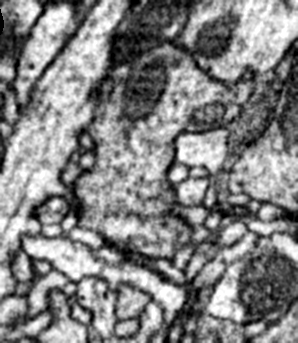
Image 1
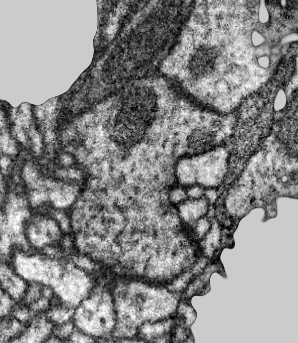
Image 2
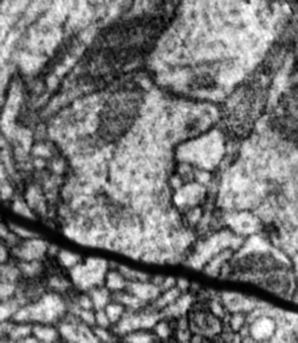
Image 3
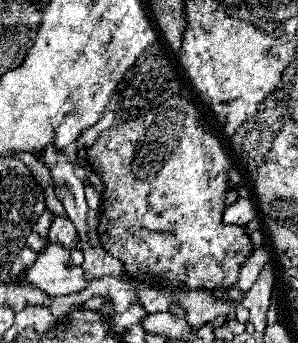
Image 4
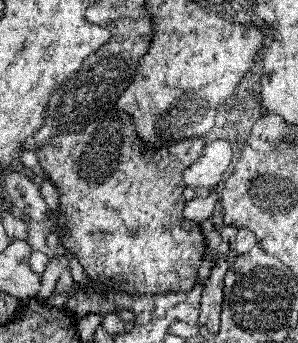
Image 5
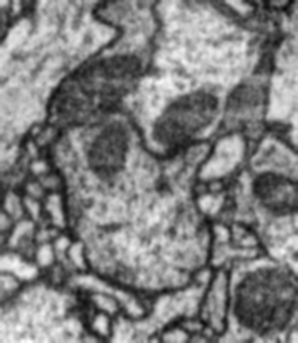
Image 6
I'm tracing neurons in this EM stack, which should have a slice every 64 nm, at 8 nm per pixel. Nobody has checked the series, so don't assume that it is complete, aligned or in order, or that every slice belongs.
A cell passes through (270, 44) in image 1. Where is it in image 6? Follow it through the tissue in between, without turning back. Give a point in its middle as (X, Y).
(202, 56)

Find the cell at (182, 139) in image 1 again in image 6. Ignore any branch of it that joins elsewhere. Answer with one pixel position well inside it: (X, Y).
(228, 152)

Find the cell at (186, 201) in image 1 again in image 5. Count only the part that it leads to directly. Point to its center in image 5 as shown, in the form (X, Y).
(199, 209)

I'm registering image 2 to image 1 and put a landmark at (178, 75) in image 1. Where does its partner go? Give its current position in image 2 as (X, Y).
(172, 95)

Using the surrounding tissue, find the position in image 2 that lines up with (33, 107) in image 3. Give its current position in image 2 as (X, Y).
(42, 119)

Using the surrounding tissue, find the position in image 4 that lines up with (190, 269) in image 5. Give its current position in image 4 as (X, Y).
(238, 268)

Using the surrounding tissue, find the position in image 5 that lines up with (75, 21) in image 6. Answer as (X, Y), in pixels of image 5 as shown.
(57, 32)

